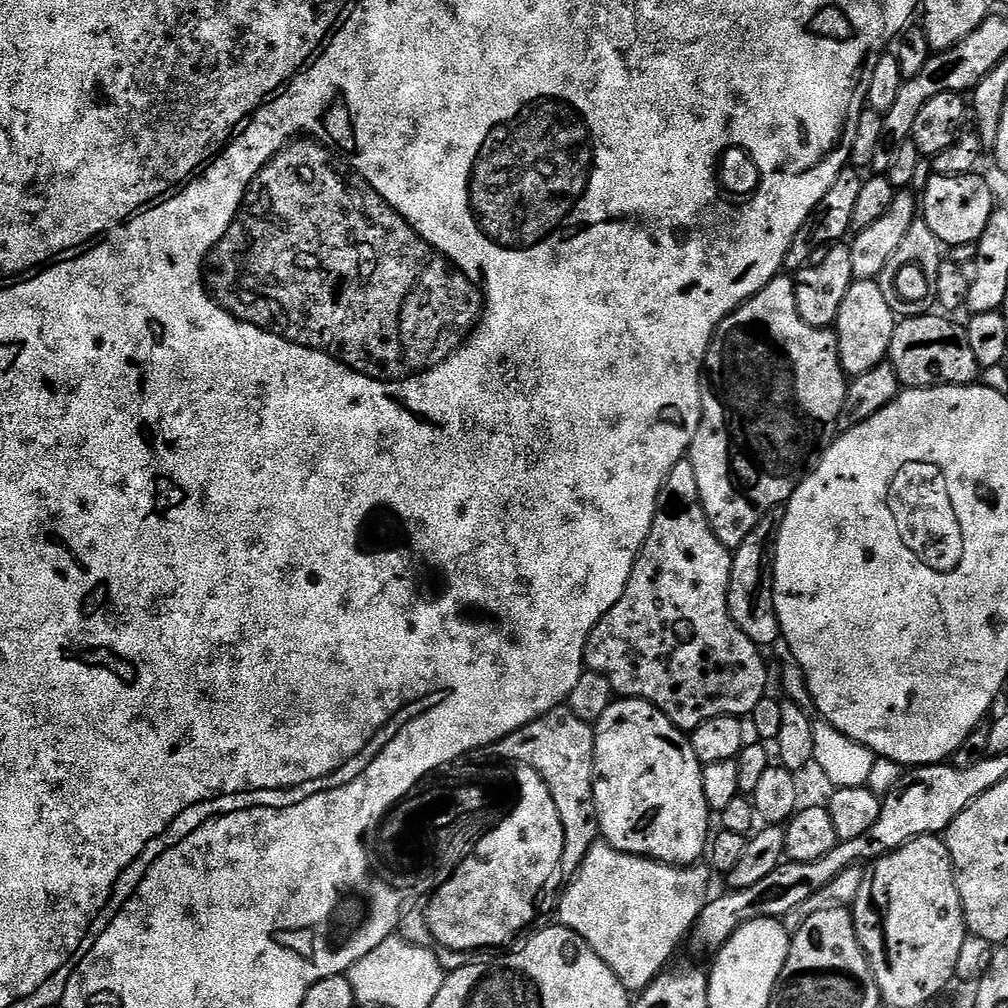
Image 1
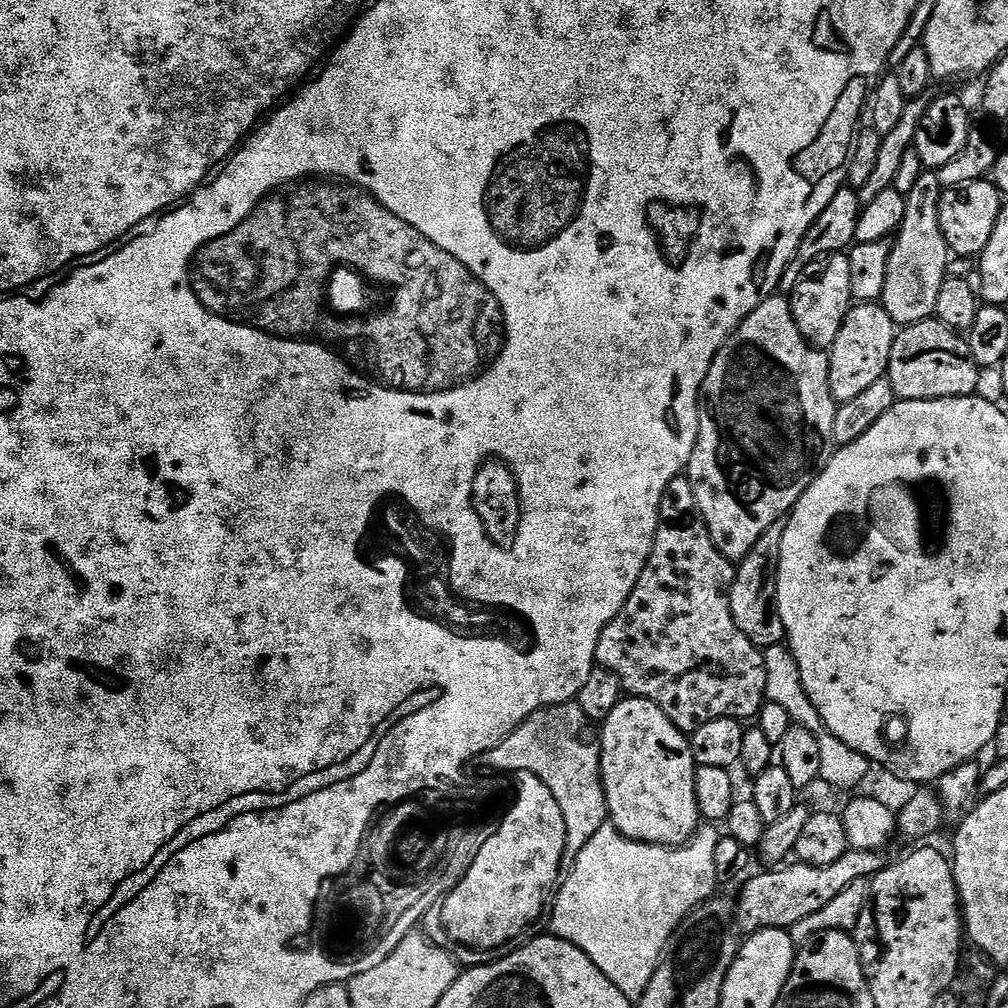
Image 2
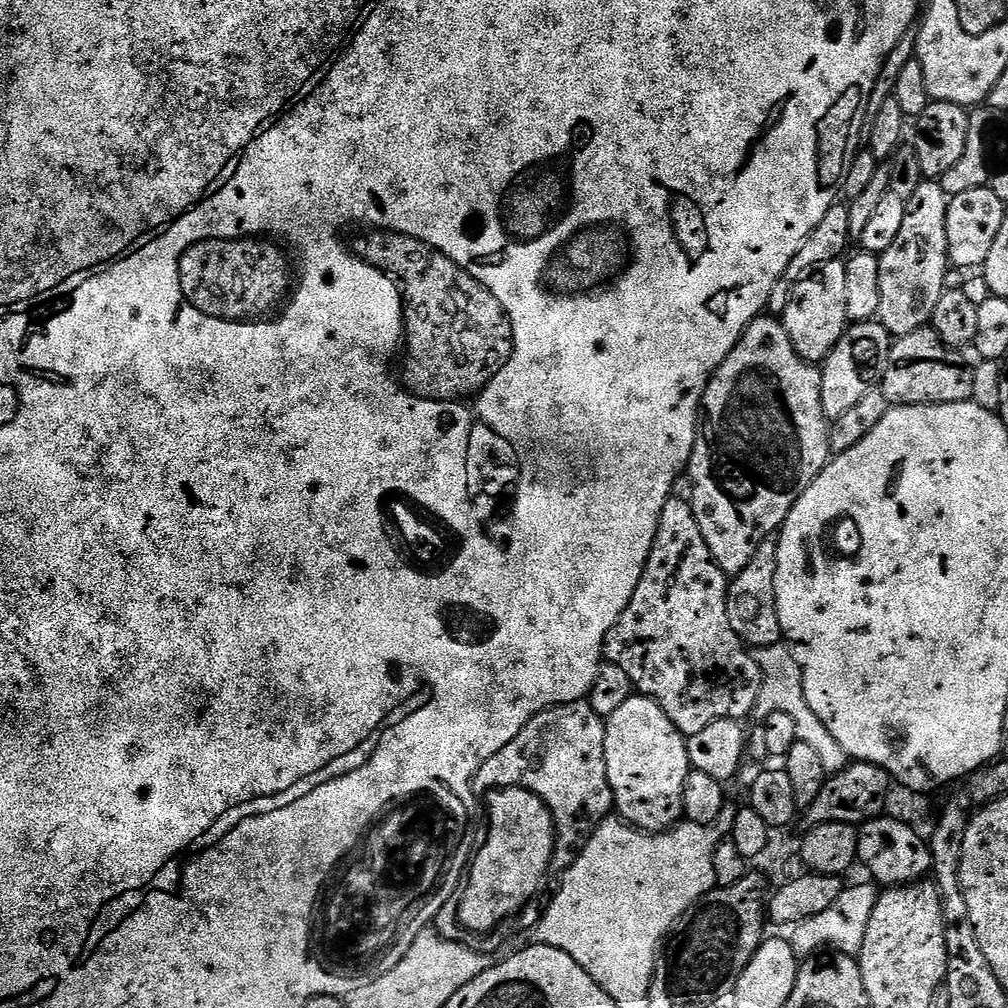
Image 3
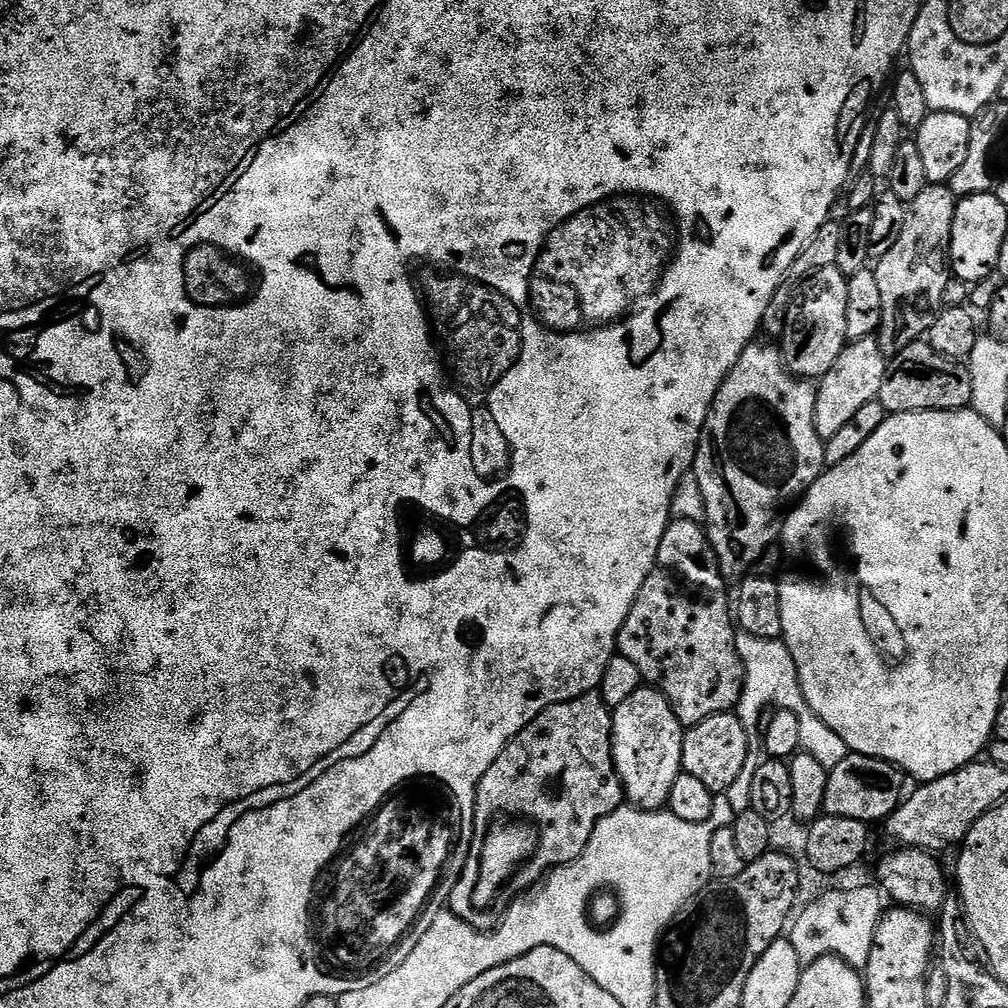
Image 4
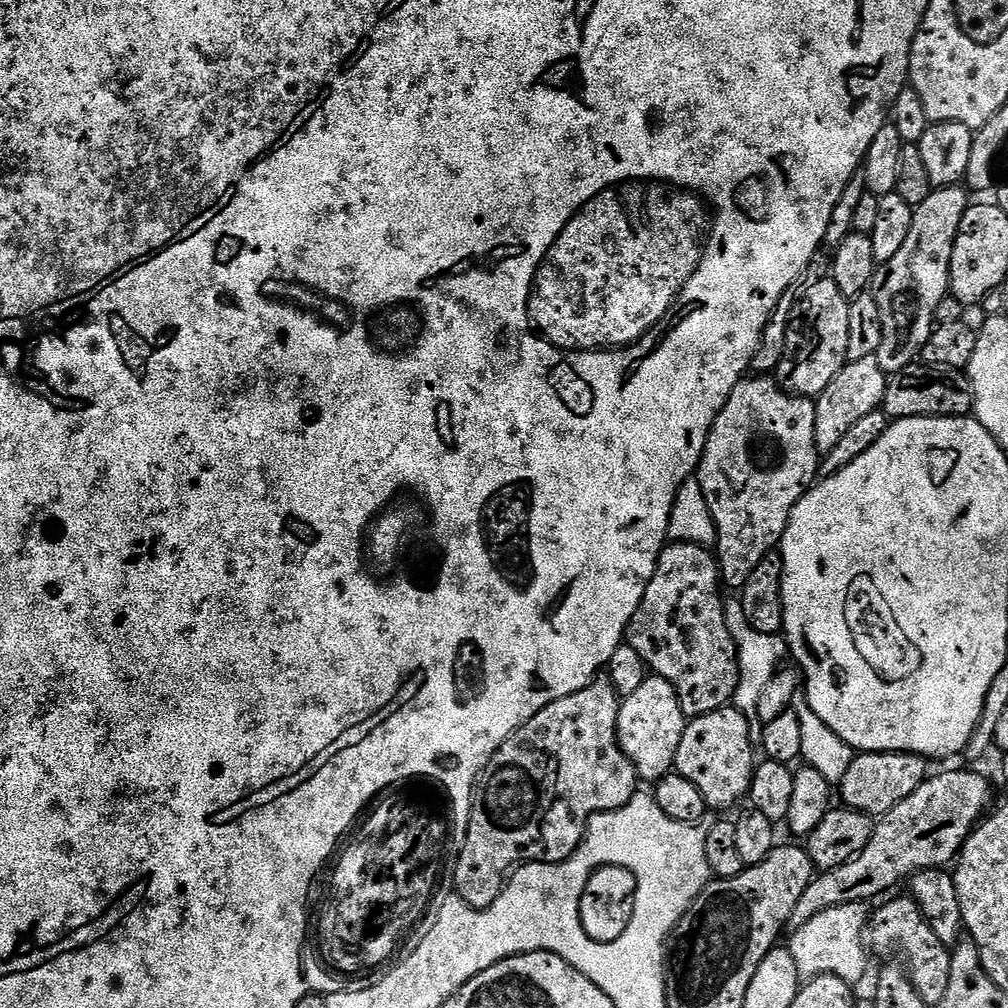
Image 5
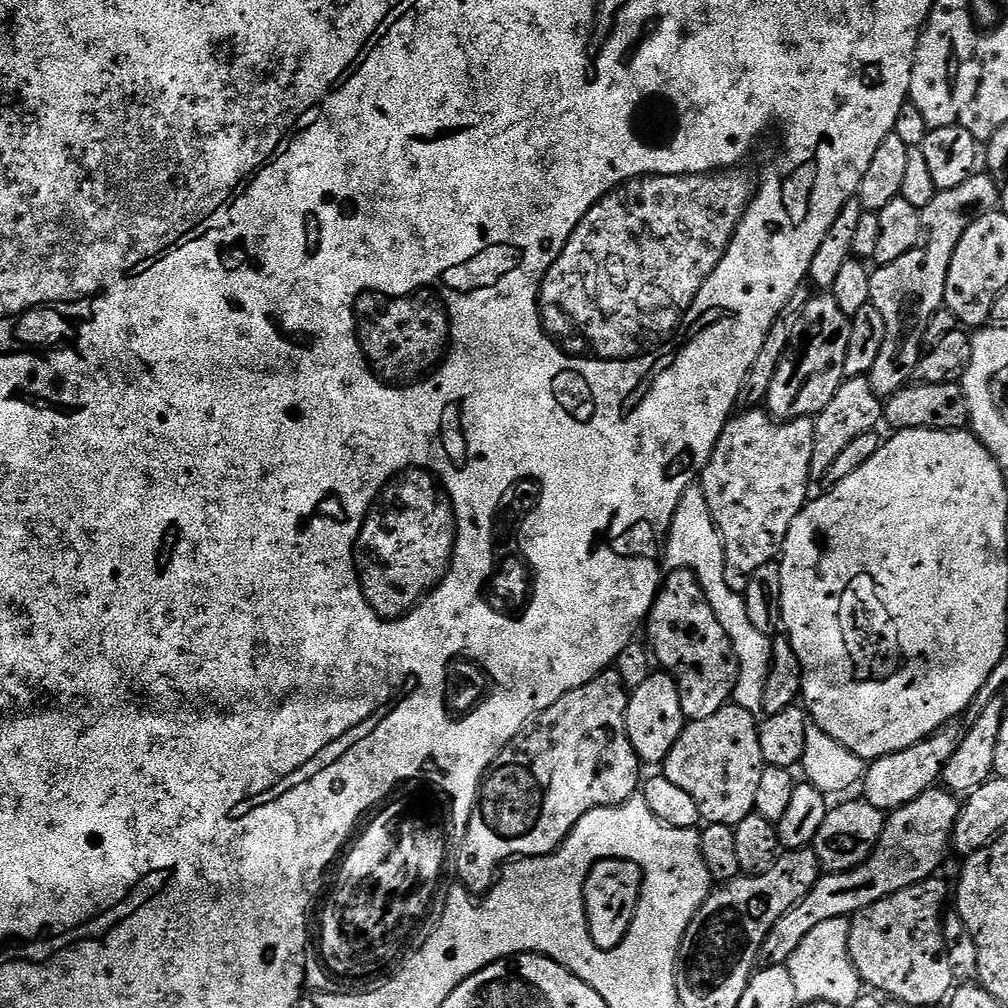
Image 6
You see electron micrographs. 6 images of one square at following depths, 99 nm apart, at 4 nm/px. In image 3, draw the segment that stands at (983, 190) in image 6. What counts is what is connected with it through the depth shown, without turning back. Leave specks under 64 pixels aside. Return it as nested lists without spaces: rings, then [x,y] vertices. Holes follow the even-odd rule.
[[[926,178],[910,194],[906,206],[906,218],[902,231],[890,246],[890,250],[879,253],[878,294],[880,314],[878,323],[893,338],[910,334],[925,327],[938,306],[938,298],[946,291],[949,283],[948,243],[946,242],[946,214],[950,197],[942,190],[939,179]]]

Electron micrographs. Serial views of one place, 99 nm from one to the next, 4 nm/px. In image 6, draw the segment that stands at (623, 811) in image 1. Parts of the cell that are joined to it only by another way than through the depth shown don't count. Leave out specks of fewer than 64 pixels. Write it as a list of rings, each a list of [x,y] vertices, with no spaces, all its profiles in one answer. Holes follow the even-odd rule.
[[[653,671],[652,675],[642,682],[642,686],[631,689],[626,710],[626,730],[636,755],[645,765],[663,765],[670,750],[674,750],[674,742],[678,742],[685,723],[680,685],[667,671]]]

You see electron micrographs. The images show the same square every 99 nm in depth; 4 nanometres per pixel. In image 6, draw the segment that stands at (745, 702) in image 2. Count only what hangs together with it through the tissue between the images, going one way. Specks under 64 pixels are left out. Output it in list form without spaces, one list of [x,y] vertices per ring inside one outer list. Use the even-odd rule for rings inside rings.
[[[674,568],[667,573],[648,611],[647,628],[646,640],[655,663],[678,677],[685,717],[693,721],[718,714],[733,699],[736,690],[736,657],[732,655],[730,638],[726,638],[722,622],[714,618],[714,610],[710,610],[710,602],[689,568]]]

